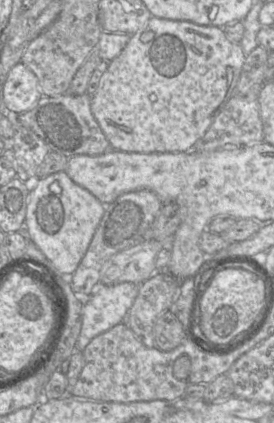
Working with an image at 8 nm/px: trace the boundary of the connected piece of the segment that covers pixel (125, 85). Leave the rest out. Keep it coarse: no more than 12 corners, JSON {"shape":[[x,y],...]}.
{"shape":[[152,16],[91,96],[112,150],[183,153],[246,56]]}

